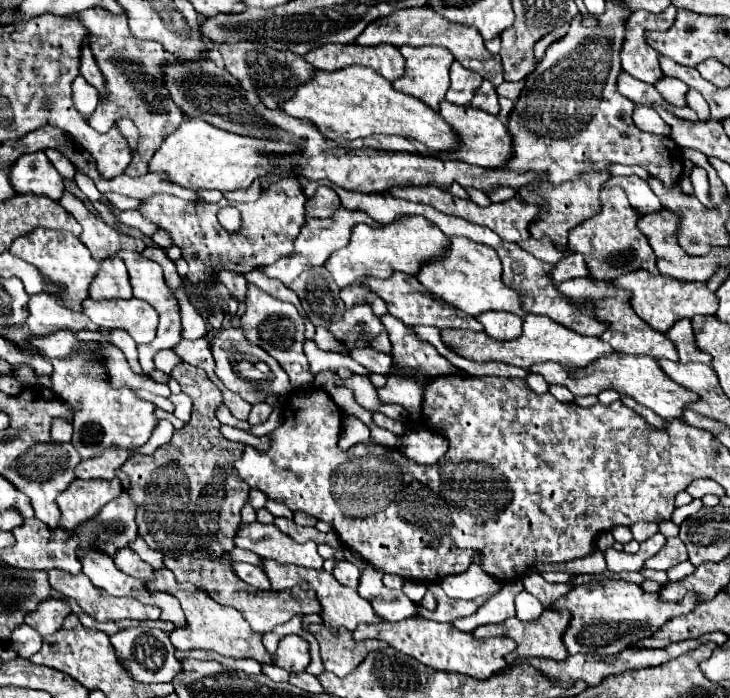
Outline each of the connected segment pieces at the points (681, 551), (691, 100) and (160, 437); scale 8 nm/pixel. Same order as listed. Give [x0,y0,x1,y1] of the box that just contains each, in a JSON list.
[[644,537,688,572],[686,90,710,120],[138,420,174,454]]

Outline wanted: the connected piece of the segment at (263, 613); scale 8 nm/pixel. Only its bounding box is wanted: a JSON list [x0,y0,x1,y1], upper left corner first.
[164,556,320,634]

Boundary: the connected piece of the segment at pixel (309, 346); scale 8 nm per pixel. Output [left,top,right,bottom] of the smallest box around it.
[304,340,370,376]

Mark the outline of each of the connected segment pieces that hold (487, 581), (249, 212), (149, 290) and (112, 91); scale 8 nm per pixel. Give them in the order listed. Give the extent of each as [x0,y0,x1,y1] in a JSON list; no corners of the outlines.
[[440,562,502,600],[138,176,306,292],[116,250,180,368],[78,8,184,176]]

